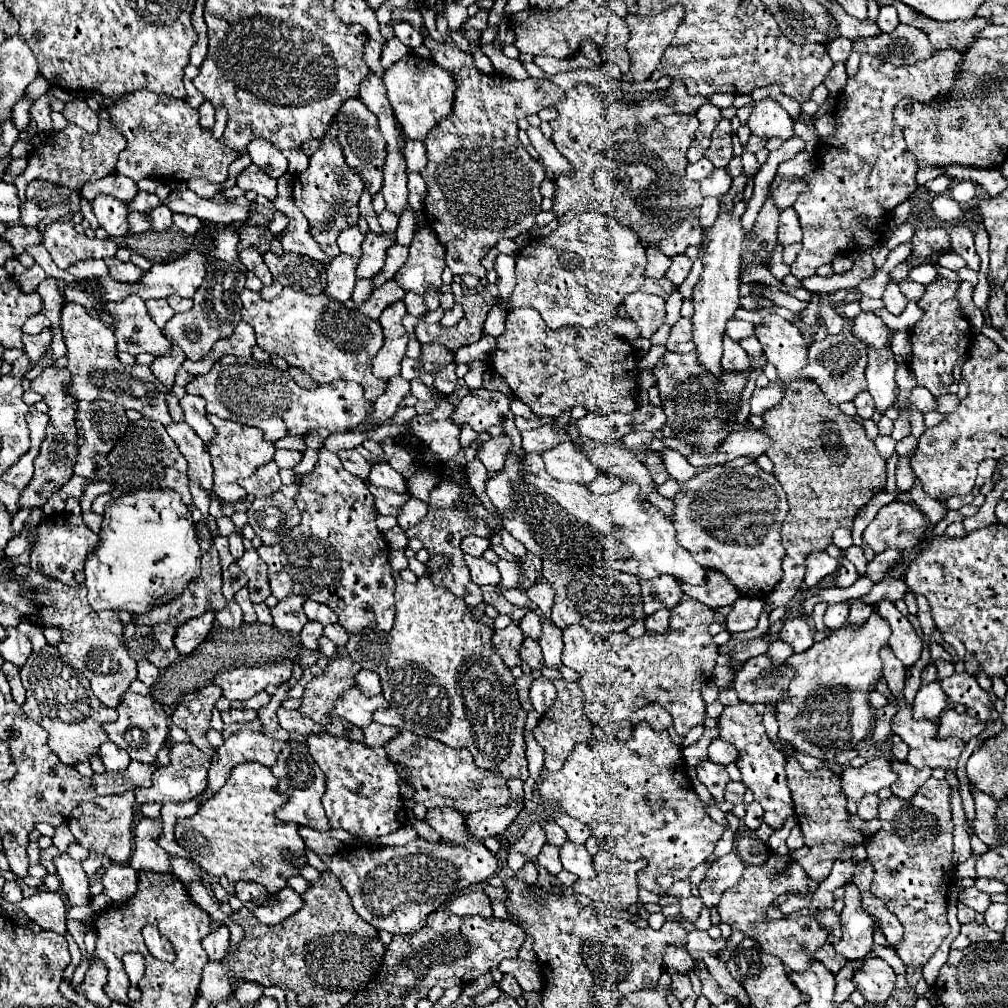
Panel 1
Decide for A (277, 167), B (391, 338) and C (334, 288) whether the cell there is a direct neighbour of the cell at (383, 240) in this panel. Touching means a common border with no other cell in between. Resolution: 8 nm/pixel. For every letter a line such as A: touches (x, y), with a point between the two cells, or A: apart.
A: apart
B: apart
C: touches (356, 269)

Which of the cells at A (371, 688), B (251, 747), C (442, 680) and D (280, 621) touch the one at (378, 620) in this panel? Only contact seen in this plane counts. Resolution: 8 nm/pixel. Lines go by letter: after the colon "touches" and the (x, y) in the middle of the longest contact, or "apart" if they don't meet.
A: apart
B: apart
C: touches (394, 613)
D: touches (293, 594)

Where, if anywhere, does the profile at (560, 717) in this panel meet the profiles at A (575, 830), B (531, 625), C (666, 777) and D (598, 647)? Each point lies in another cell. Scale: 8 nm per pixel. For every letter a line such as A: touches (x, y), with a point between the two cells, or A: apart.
A: apart
B: apart
C: touches (568, 755)
D: touches (583, 699)

